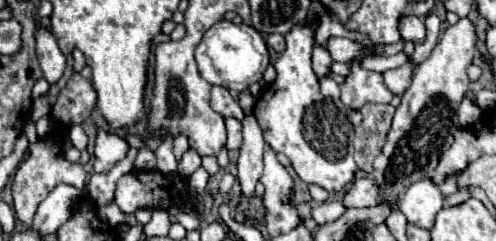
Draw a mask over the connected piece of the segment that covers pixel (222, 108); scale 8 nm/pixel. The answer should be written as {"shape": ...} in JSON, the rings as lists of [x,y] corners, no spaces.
{"shape":[[[215,85],[211,89],[211,107],[219,115],[223,115],[225,119],[227,117],[233,117],[233,119],[239,119],[241,121],[241,117],[245,117],[243,109],[237,105],[237,101],[231,97],[231,93],[225,87],[217,87]]]}

